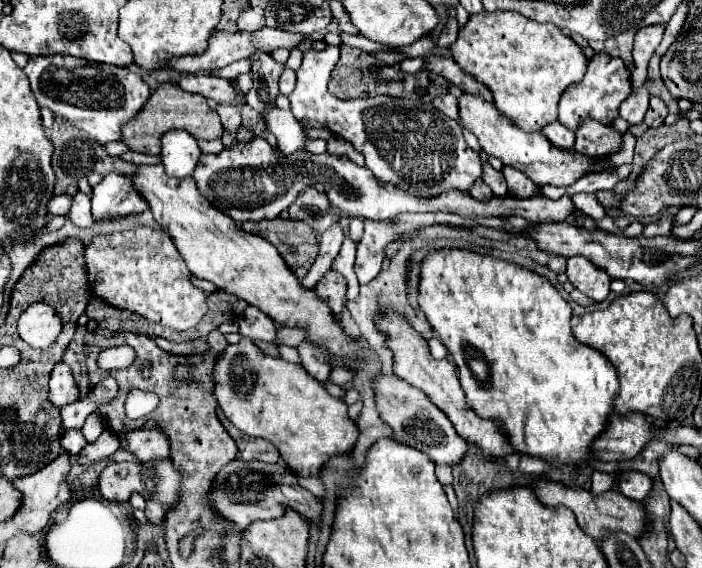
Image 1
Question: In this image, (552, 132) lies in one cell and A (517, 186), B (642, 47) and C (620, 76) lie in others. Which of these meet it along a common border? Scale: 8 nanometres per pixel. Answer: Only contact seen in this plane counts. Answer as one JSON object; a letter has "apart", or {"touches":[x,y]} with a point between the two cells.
{"A":"apart","B":"apart","C":{"touches":[565,126]}}

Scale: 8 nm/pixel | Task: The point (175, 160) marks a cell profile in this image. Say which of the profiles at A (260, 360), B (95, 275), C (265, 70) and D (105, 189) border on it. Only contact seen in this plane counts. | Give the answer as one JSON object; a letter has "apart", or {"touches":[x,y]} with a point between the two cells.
{"A":"apart","B":"apart","C":"apart","D":"apart"}

